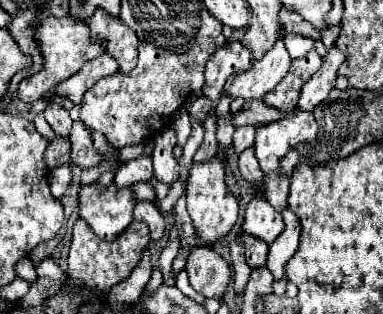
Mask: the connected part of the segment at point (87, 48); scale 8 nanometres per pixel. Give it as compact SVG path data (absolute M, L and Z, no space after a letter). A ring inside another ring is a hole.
M46 18L40 24L40 30L36 30L36 44L40 48L40 54L44 58L44 66L38 74L24 78L18 84L18 98L26 104L32 104L40 100L50 88L60 84L64 78L70 78L76 74L86 62L94 60L104 52L104 46L96 46L90 42L90 30L86 22L72 22L72 18Z

